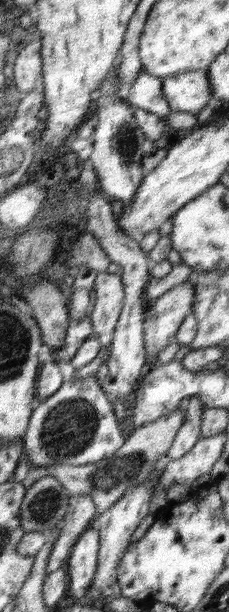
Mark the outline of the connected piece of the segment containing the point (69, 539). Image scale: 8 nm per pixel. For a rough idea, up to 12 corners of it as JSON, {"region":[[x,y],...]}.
{"region":[[79,495],[63,520],[47,574],[64,565],[95,523],[91,496]]}

